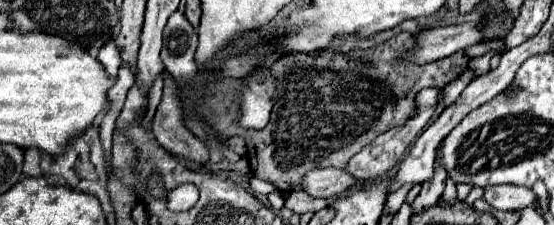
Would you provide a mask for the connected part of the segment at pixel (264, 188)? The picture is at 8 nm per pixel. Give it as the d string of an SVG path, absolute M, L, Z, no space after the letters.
M252 177L252 179L250 179L250 187L252 187L256 193L260 193L260 195L268 195L268 193L276 191L276 187L274 187L272 183L262 181L262 179L258 179L258 177Z

